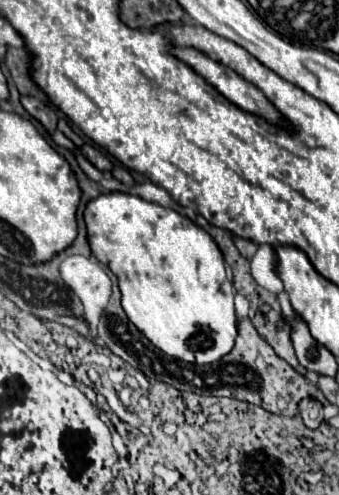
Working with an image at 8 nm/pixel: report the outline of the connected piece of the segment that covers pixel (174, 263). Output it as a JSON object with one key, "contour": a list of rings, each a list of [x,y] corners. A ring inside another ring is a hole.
{"contour":[[[105,193],[91,199],[83,213],[91,253],[115,273],[121,291],[121,307],[129,321],[161,351],[187,363],[213,363],[233,349],[237,317],[233,307],[233,285],[227,279],[225,261],[207,231],[173,209],[149,203],[131,193]]]}

